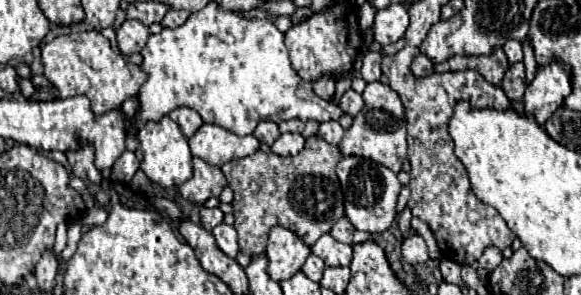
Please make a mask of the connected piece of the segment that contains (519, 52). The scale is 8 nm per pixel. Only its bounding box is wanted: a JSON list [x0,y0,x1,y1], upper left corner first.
[503,41,523,63]

